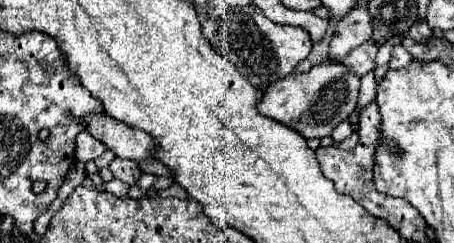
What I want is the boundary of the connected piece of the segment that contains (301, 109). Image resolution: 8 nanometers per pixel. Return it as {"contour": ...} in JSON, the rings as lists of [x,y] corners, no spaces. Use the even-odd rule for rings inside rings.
{"contour":[[[324,60],[312,66],[308,72],[294,72],[288,78],[272,84],[258,102],[258,112],[286,124],[304,138],[324,138],[338,126],[338,122],[344,122],[354,112],[358,90],[360,78],[352,70],[348,70],[344,64]]]}

